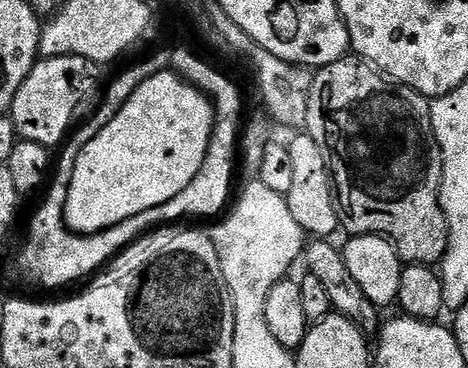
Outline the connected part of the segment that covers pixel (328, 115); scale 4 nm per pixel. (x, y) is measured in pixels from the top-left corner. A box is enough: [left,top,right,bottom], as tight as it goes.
[306,58,448,266]

